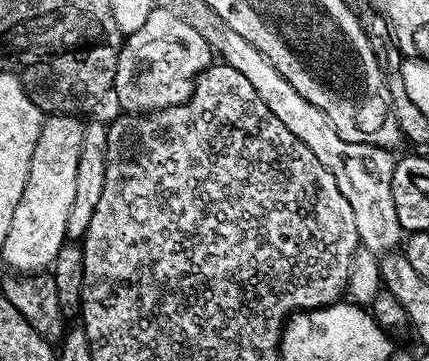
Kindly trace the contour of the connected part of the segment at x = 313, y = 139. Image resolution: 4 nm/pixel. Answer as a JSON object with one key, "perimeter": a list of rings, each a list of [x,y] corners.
{"perimeter":[[[224,32],[218,54],[224,57],[221,59],[227,65],[242,72],[242,76],[254,84],[254,92],[262,96],[262,104],[266,104],[266,108],[270,108],[270,112],[274,112],[274,116],[278,116],[278,120],[282,120],[282,124],[286,124],[286,128],[290,128],[290,132],[294,132],[294,136],[298,136],[298,140],[302,140],[302,144],[318,156],[330,176],[334,176],[342,196],[346,196],[354,212],[354,224],[358,224],[361,245],[377,256],[395,251],[401,245],[402,231],[398,224],[398,212],[394,212],[394,196],[390,193],[390,180],[396,167],[393,151],[372,146],[369,142],[342,140],[334,124],[330,124],[330,120],[326,120],[326,116],[318,112],[310,100],[302,100],[302,96],[298,96],[298,92],[294,92],[294,88],[290,88],[288,81],[280,75],[278,68],[274,68],[274,64],[270,64],[270,60],[254,48],[254,44],[242,40],[242,36]]]}

